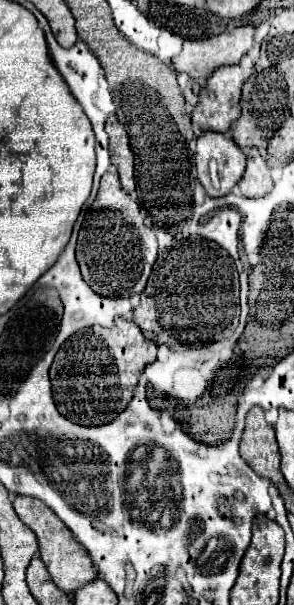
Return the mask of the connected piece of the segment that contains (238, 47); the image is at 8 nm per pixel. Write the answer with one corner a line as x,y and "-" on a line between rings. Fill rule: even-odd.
242,25
234,33
220,33
208,39
184,41
182,51
174,57
174,69
190,77
210,77
220,65
234,65
254,47
254,25

